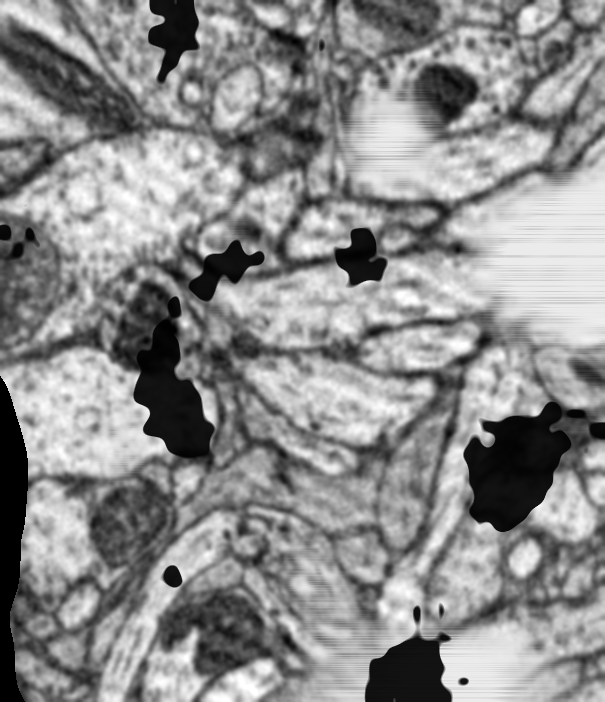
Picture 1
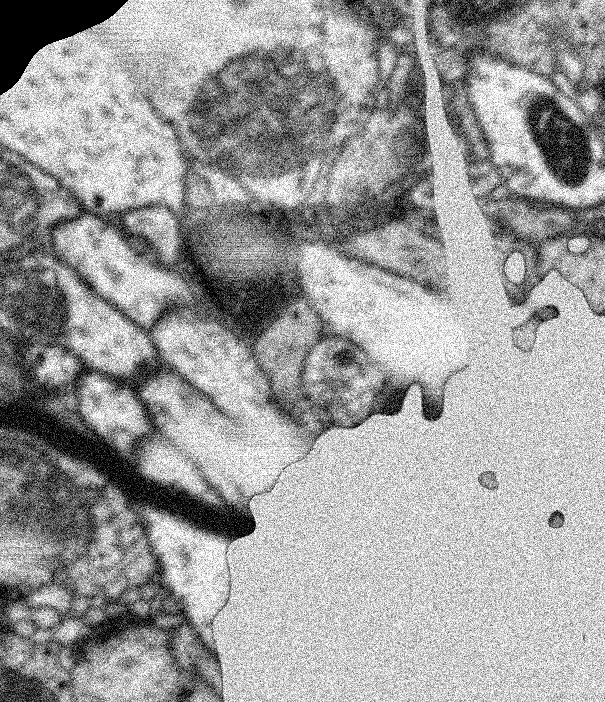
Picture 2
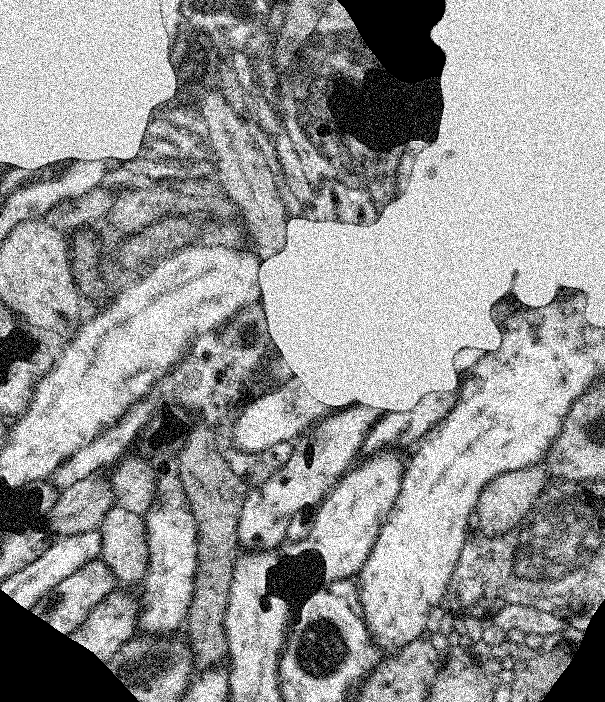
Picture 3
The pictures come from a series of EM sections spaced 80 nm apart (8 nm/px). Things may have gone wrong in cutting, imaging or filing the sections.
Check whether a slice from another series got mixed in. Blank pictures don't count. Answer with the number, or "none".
none

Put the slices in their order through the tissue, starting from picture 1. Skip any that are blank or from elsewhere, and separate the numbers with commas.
1, 3, 2

